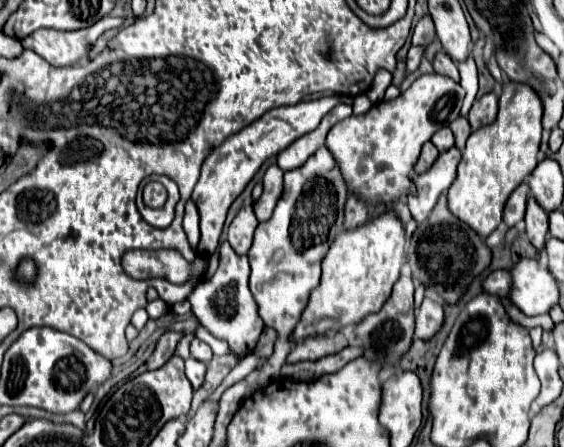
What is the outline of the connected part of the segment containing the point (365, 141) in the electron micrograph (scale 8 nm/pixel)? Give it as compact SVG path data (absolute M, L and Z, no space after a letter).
M431 73L421 75L407 91L393 101L375 103L365 115L351 115L345 121L333 125L327 133L327 149L337 157L337 165L345 181L349 181L349 193L357 189L369 207L393 205L395 201L407 201L413 189L413 165L421 155L425 141L431 141L437 129L449 125L461 111L465 91L449 77Z

